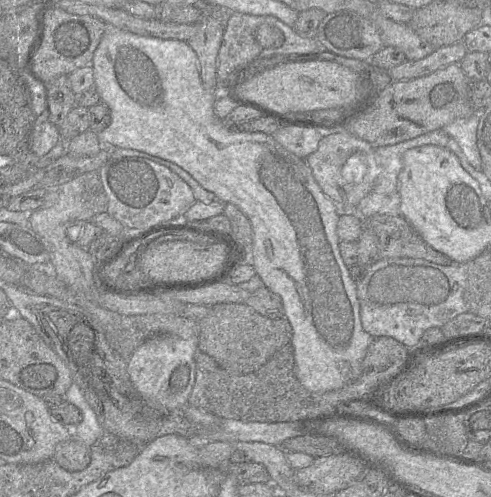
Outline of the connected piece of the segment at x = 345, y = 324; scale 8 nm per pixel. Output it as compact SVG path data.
M107 27L99 46L94 52L91 66L93 68L96 90L101 101L108 106L111 115L111 121L108 127L96 134L100 144L103 146L116 146L118 148L142 151L177 164L195 178L205 189L214 193L217 200L223 203L236 205L250 220L253 230L251 264L265 286L273 293L277 294L282 300L284 317L291 324L293 331L290 344L294 350L295 375L301 385L308 391L324 393L340 389L357 379L362 373L363 360L374 338L362 328L360 305L356 294L356 282L352 279L349 268L344 264L339 253L340 240L337 235L339 219L338 209L324 194L321 187L316 182L306 159L302 159L290 153L270 135L264 133L237 132L226 128L224 122L217 117L214 111L216 92L218 92L218 90L213 91L204 87L199 72L197 56L185 41L144 37L117 28Z

